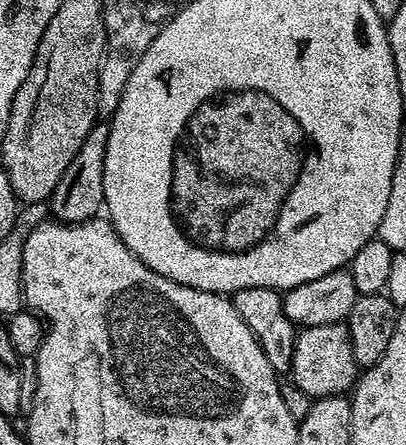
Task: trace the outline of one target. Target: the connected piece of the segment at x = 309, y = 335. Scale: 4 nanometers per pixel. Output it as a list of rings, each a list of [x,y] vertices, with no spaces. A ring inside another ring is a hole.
[[[346,323],[309,326],[296,335],[289,380],[309,397],[342,396],[350,393],[360,372]]]

